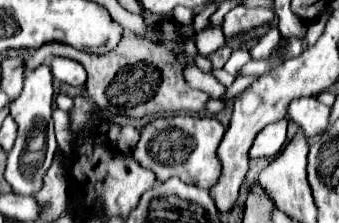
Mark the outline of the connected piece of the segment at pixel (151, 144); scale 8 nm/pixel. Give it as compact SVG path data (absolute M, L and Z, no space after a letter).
M177 114L177 116L167 116L167 118L155 118L153 122L141 128L139 142L135 144L131 156L143 168L155 172L159 182L165 182L177 176L187 184L209 190L219 180L219 174L221 174L217 146L223 138L223 132L225 132L223 124L207 116Z

